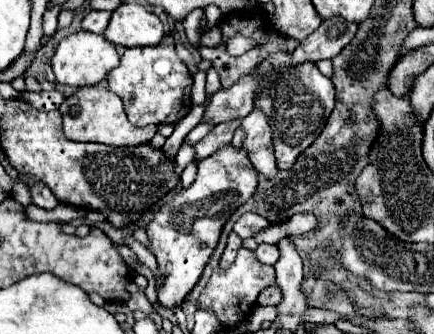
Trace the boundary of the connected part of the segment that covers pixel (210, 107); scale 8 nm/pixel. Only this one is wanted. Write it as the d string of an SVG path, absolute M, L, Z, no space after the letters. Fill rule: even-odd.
M253 74L253 76L241 78L237 84L233 84L227 90L221 88L209 100L203 112L203 120L211 124L219 124L231 118L245 118L253 110L253 96L255 96L255 90L259 88L257 82L259 78L255 78Z

